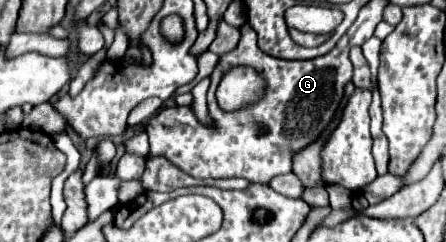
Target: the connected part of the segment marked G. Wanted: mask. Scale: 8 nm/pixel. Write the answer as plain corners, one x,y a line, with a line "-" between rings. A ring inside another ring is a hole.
244,24
240,30
240,44
232,52
220,56
214,72
210,74
212,84
208,88
208,112
212,122
202,124
190,106
162,108
162,112
152,116
144,126
146,134
150,136
150,158
162,156
194,178
246,178
250,182
266,184
270,182
270,178
290,172
292,168
280,168
280,162
284,162
284,158
290,158
292,152
314,142
330,124
342,100
344,84
352,80
348,44
352,34
356,32
356,24
326,56
318,56
316,60
290,62
264,54
256,44
256,32
248,24
-
234,66
254,68
266,82
266,90
256,104
226,112
218,106
214,92
224,72

